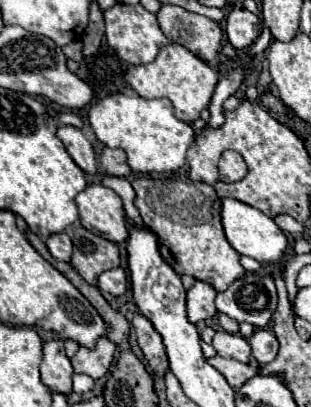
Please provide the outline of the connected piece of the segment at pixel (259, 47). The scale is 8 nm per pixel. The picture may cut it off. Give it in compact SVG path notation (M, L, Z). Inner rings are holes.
M264 27L262 29L262 33L260 33L260 37L258 37L258 41L250 47L250 55L260 55L268 45L270 45L270 41L272 41L272 35L270 35L270 31Z

